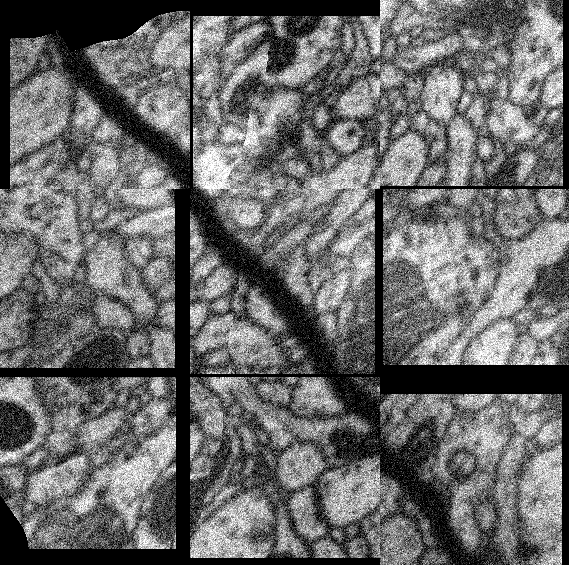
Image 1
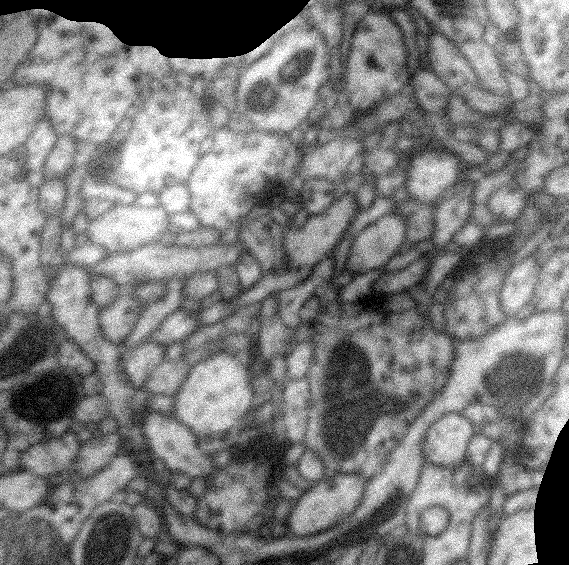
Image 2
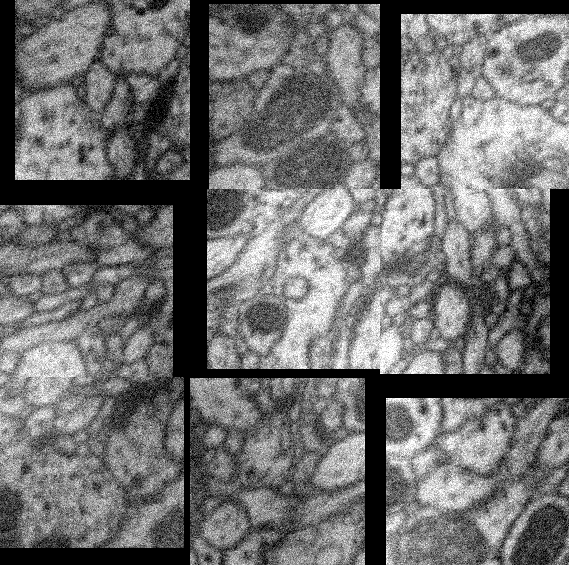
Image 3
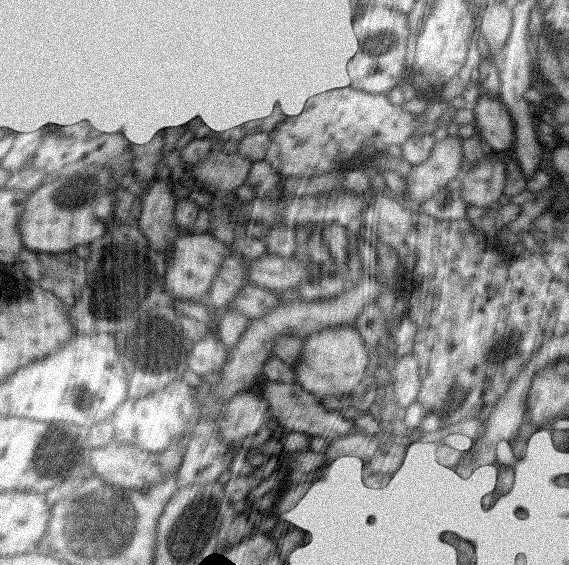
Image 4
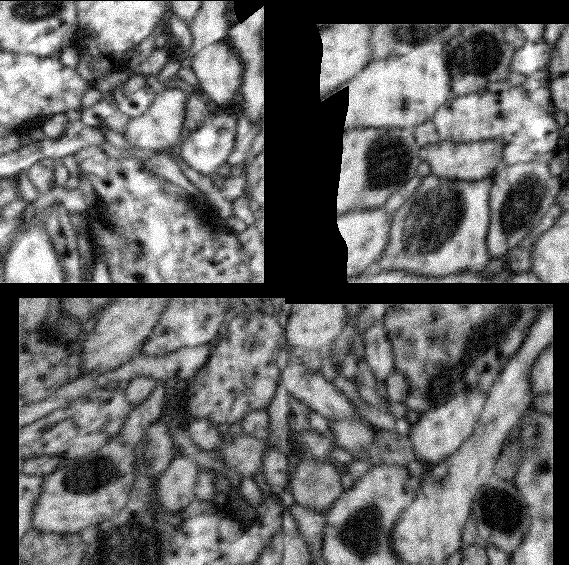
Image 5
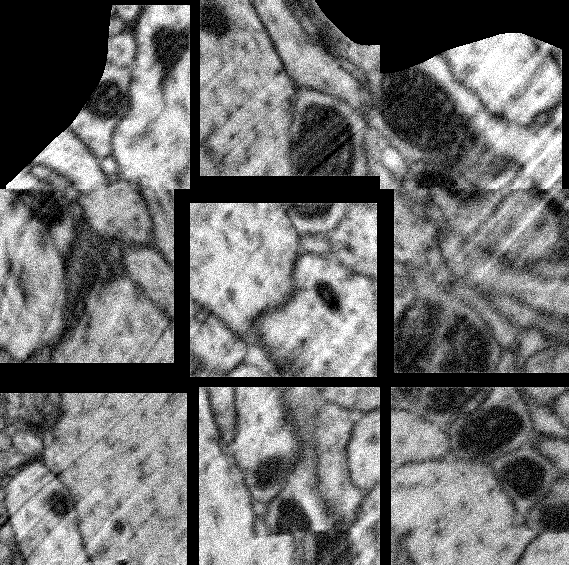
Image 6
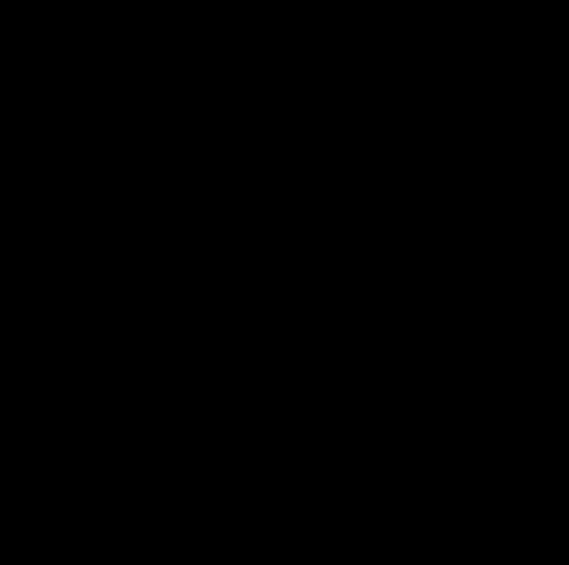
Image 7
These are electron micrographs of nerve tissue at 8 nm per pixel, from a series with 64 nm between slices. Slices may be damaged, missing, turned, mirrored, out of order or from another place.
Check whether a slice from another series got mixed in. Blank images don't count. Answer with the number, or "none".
6

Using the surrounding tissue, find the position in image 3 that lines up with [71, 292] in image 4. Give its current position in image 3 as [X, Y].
[232, 121]

